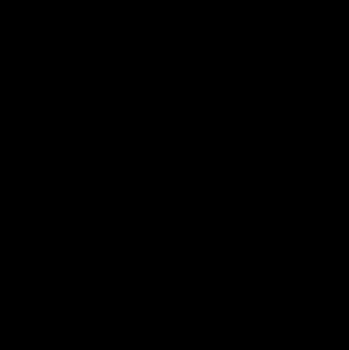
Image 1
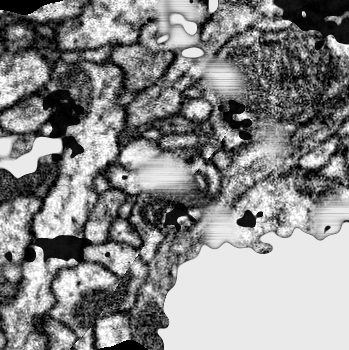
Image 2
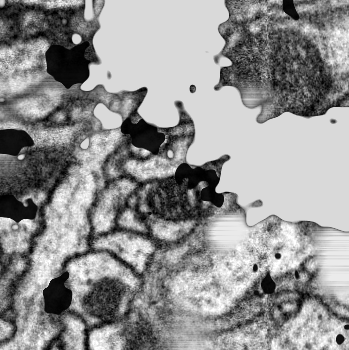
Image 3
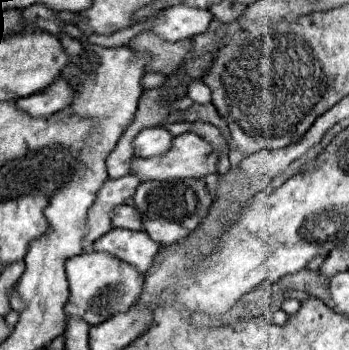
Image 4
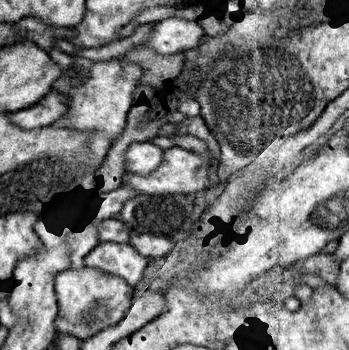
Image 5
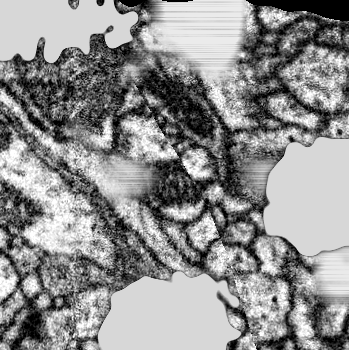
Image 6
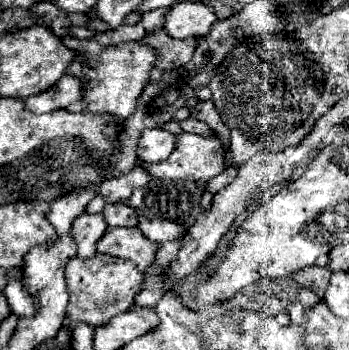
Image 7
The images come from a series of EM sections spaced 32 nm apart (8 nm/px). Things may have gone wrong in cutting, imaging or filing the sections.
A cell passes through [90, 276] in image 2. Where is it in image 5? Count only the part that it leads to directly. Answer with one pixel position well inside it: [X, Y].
[89, 300]

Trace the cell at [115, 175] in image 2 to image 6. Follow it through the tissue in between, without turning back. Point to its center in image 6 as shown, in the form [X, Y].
[142, 139]

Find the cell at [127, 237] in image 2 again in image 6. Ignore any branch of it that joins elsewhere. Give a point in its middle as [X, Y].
[242, 232]

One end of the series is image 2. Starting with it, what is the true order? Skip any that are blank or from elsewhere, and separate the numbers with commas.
2, 3, 4, 5, 7, 6

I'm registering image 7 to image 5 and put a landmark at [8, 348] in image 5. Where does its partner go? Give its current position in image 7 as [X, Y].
[19, 334]

